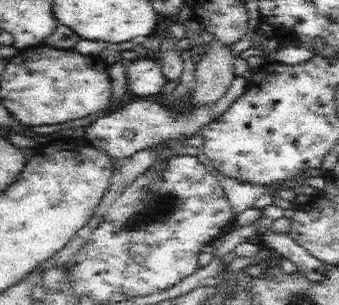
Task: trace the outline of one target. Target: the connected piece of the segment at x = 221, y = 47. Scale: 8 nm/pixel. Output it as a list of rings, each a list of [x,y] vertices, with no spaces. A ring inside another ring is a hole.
[[[218,38],[209,43],[200,43],[202,53],[195,61],[195,83],[192,87],[191,107],[204,102],[215,102],[231,86],[234,75],[234,49]]]

